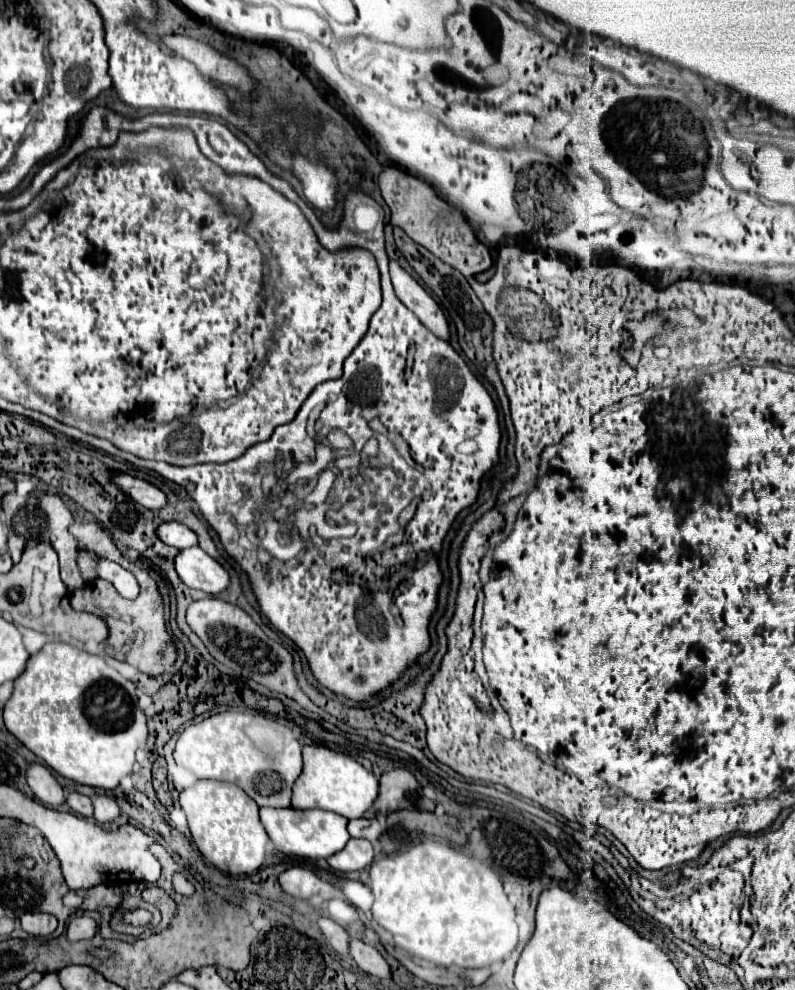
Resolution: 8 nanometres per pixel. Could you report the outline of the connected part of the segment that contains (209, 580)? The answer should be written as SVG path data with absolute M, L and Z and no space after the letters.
M199 546L179 550L175 556L175 570L189 588L205 590L207 594L219 594L229 584L227 570Z

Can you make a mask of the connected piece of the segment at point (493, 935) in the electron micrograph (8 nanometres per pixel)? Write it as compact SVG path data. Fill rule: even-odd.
M425 840L407 852L383 856L371 864L371 890L375 896L371 914L379 926L393 934L399 948L409 954L435 962L437 966L457 966L457 968L483 968L493 962L503 960L517 946L517 922L515 908L503 892L499 876L489 868L489 864L469 858L453 850L445 842Z

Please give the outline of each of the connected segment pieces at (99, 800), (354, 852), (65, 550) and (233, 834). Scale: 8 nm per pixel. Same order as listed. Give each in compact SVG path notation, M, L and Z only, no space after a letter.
M107 796L93 798L93 806L95 806L95 820L99 820L101 824L111 824L121 814L121 808L117 806L117 802Z
M351 838L347 846L333 854L327 862L335 872L355 872L369 866L373 860L373 846L369 840L357 840Z
M9 492L1 498L1 508L5 512L5 524L9 530L9 552L13 558L13 564L19 562L23 548L27 542L37 540L37 542L47 542L55 548L59 554L59 564L61 564L61 580L65 586L75 592L85 586L85 580L81 578L77 570L77 540L69 534L69 524L73 522L73 516L67 508L67 504L57 496L57 494L43 494L43 496L19 496L17 492Z
M199 780L179 794L179 804L187 814L191 842L203 860L225 874L251 874L265 858L269 836L259 822L259 806L237 786L217 780Z

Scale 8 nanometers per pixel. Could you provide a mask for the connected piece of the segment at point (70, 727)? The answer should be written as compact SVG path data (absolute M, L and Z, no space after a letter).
M47 642L37 654L29 656L25 672L15 680L3 718L7 730L57 774L95 788L115 788L135 764L137 742L147 738L147 718L137 706L133 684L101 656L87 654L63 642Z

